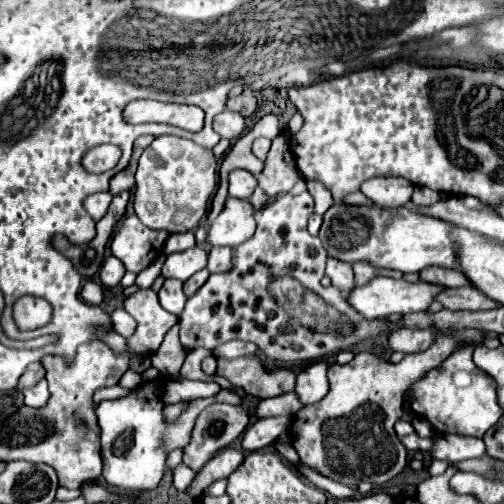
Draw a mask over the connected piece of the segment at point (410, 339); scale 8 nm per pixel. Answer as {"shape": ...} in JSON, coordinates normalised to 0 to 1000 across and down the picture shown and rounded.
{"shape":[[[794,653],[782,657],[770,669],[770,692],[794,696],[794,700],[833,700],[845,696],[861,681],[861,657],[857,653]]]}

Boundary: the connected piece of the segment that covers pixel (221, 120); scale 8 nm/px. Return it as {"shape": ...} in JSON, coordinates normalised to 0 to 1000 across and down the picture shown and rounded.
{"shape":[[[440,220],[425,232],[425,260],[444,276],[472,276],[484,260],[484,232],[464,220]]]}

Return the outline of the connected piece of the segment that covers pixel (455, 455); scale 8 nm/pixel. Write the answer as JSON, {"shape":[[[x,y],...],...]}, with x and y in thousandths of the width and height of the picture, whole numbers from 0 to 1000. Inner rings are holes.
{"shape":[[[861,863],[861,883],[853,891],[853,903],[861,911],[877,911],[889,919],[937,911],[937,907],[956,907],[964,899],[960,875],[948,867],[929,867],[929,863]]]}

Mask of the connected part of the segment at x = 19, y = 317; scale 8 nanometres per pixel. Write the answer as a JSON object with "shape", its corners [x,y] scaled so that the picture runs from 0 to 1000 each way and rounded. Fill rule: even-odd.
{"shape":[[[40,589],[28,601],[28,641],[40,657],[75,653],[99,637],[103,613],[91,593],[79,589]]]}

